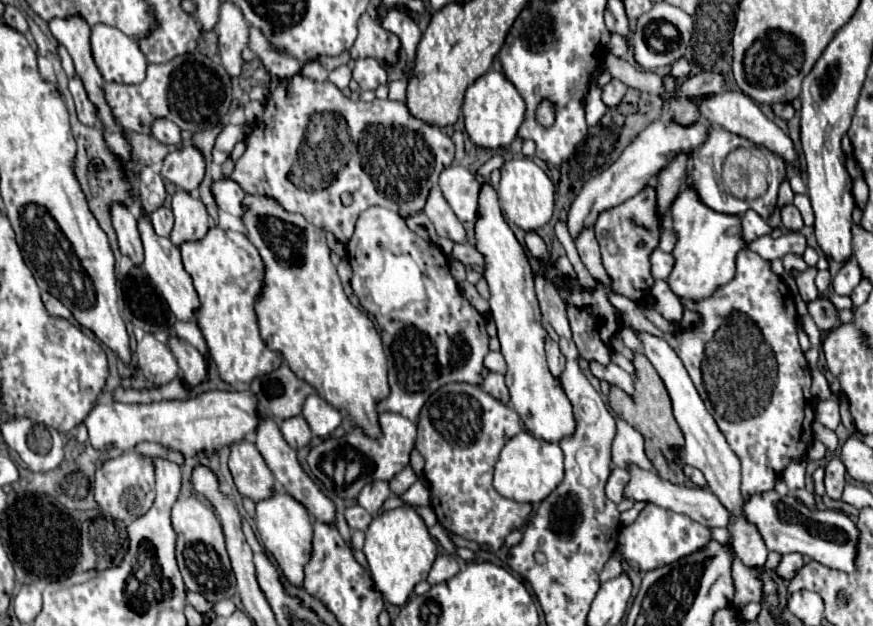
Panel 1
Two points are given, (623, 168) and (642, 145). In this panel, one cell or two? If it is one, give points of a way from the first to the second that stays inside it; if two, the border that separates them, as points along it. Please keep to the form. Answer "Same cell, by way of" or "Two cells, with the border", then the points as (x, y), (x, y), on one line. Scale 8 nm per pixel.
Same cell, by way of (632, 156)

